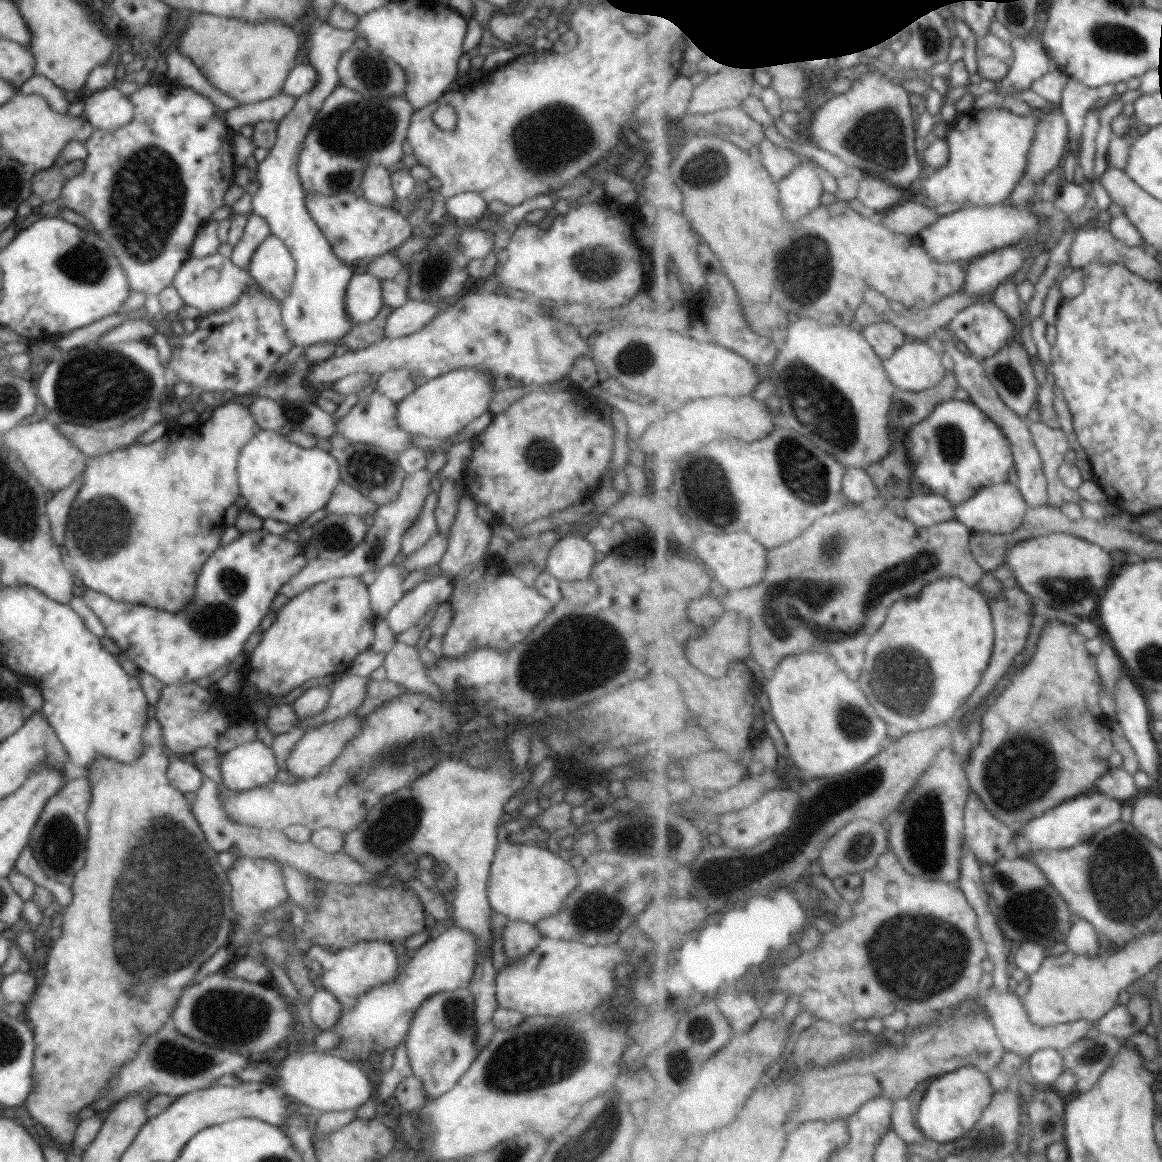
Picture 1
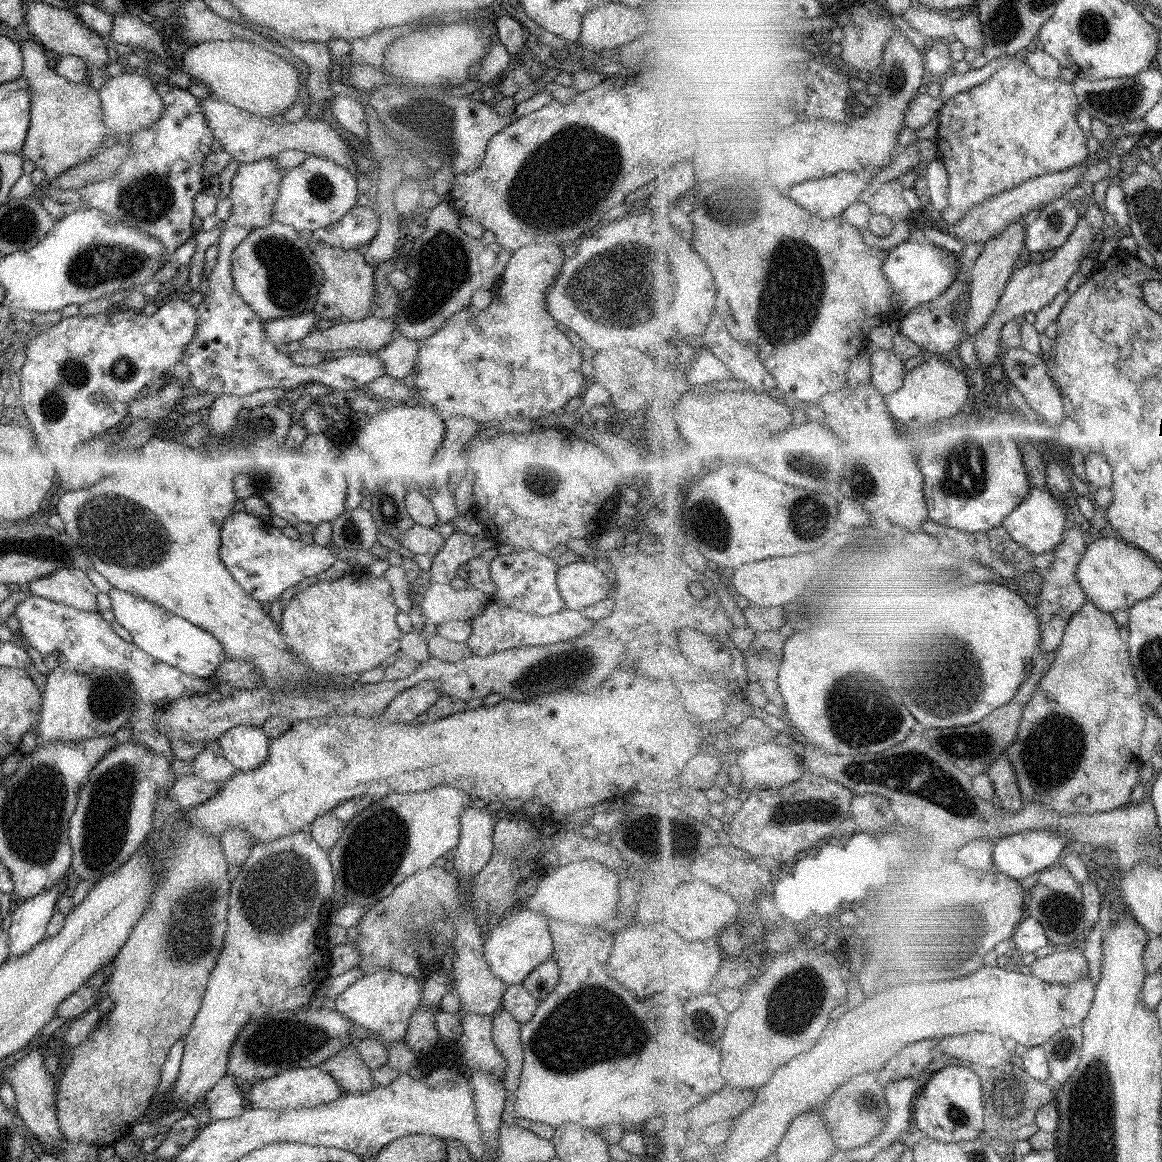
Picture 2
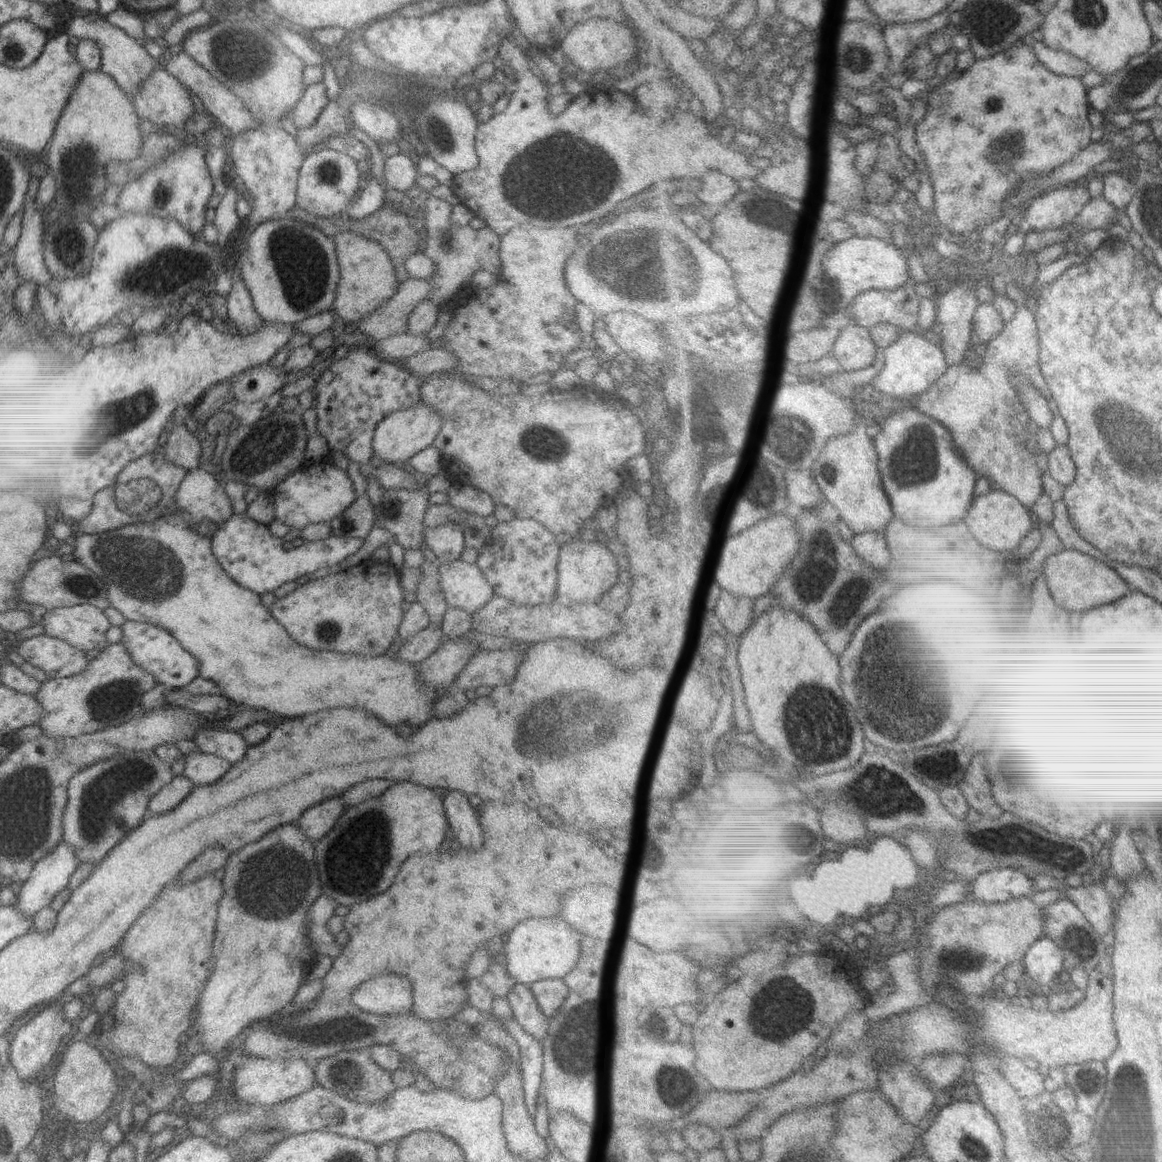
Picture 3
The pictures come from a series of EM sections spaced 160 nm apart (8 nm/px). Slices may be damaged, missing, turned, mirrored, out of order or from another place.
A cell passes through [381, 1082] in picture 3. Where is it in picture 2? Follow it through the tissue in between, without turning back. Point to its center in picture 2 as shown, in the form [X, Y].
[346, 1065]

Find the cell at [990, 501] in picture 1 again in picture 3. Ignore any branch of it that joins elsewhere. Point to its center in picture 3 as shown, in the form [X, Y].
[998, 520]

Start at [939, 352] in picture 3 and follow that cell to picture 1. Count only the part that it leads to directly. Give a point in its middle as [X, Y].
[916, 367]

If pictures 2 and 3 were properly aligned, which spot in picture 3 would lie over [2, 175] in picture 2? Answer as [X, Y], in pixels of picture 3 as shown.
[24, 166]

